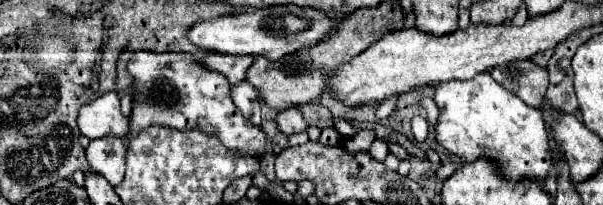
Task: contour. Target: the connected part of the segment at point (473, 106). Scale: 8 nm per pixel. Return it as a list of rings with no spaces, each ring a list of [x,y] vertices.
[[[488,72],[476,74],[472,80],[448,80],[448,82],[440,82],[440,84],[432,84],[432,88],[434,88],[432,98],[440,110],[438,124],[434,126],[436,142],[440,146],[444,146],[448,152],[460,156],[464,162],[472,162],[480,156],[492,158],[502,166],[502,172],[510,180],[530,178],[530,180],[544,182],[544,178],[550,170],[550,164],[552,164],[552,154],[550,154],[550,146],[548,146],[546,124],[544,124],[538,108],[524,104],[518,96],[504,90]]]

